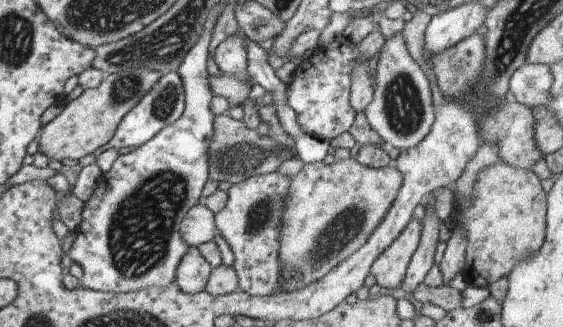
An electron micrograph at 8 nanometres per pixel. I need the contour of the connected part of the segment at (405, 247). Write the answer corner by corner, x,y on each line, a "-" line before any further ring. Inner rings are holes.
410,218
404,230
374,259
369,274
382,289
390,290
401,284
408,262
418,246
420,232
420,222

